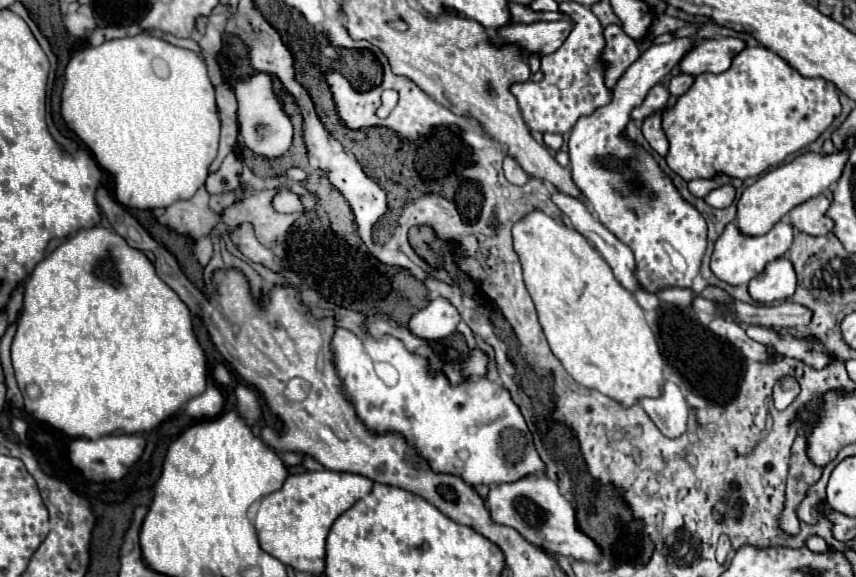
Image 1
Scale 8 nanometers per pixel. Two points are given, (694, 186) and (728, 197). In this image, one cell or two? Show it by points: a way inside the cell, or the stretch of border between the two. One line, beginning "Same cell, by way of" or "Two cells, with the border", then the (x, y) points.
Two cells, with the border (704, 198), (708, 196), (708, 193), (710, 193), (712, 189), (716, 189), (716, 187), (719, 187), (720, 185), (730, 183)

